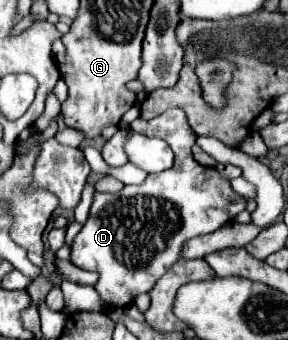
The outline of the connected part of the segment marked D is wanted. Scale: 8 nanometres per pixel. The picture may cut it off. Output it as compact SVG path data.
M169 109L151 121L135 119L131 127L137 133L165 139L175 153L173 167L149 175L141 185L123 187L119 193L95 193L89 219L71 243L73 265L91 271L113 271L113 307L127 307L137 295L149 293L157 279L181 257L181 249L191 237L213 233L247 207L247 201L231 189L229 179L193 159L191 147L197 135L189 129L181 109Z

